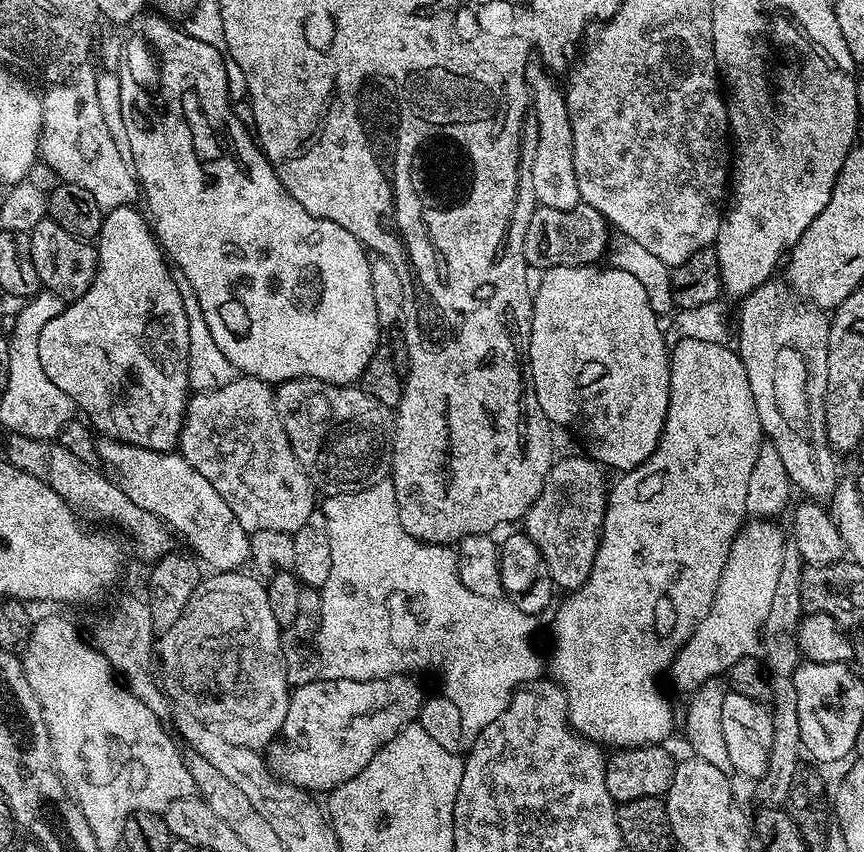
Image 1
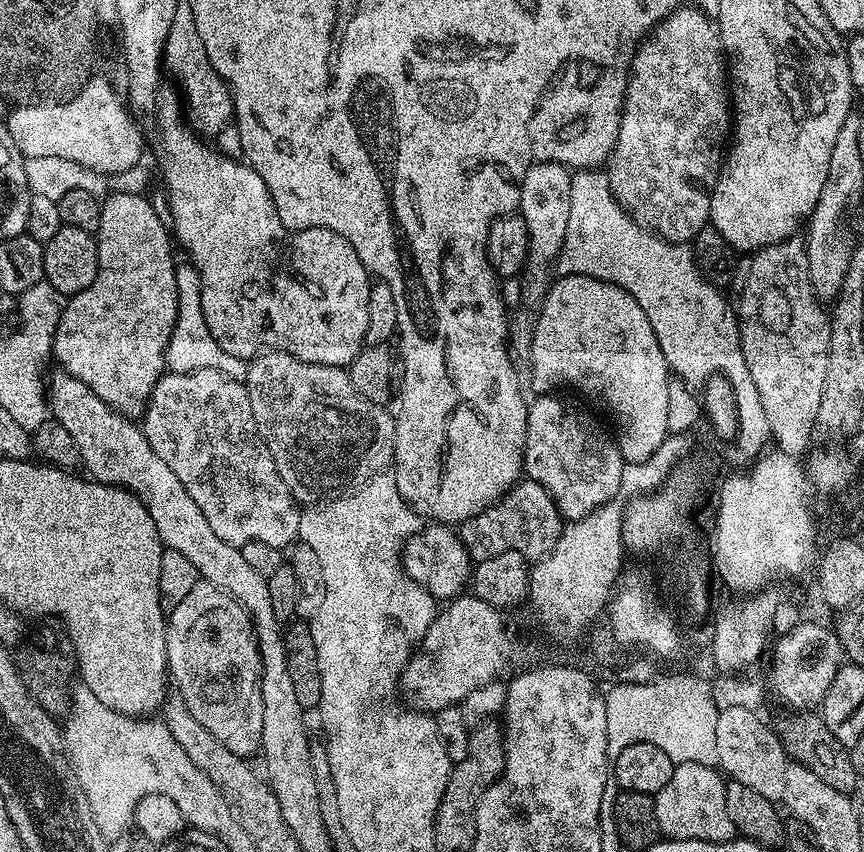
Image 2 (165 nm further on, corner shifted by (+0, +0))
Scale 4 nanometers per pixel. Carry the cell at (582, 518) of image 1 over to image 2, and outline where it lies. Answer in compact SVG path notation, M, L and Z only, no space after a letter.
M524 478L515 483L495 503L489 505L484 512L480 512L477 516L470 517L461 523L458 528L458 535L460 541L464 543L464 549L468 552L469 560L473 562L479 562L503 552L517 552L529 561L536 562L548 555L551 548L558 542L558 538L565 527L565 521L562 519L552 495L538 482Z

